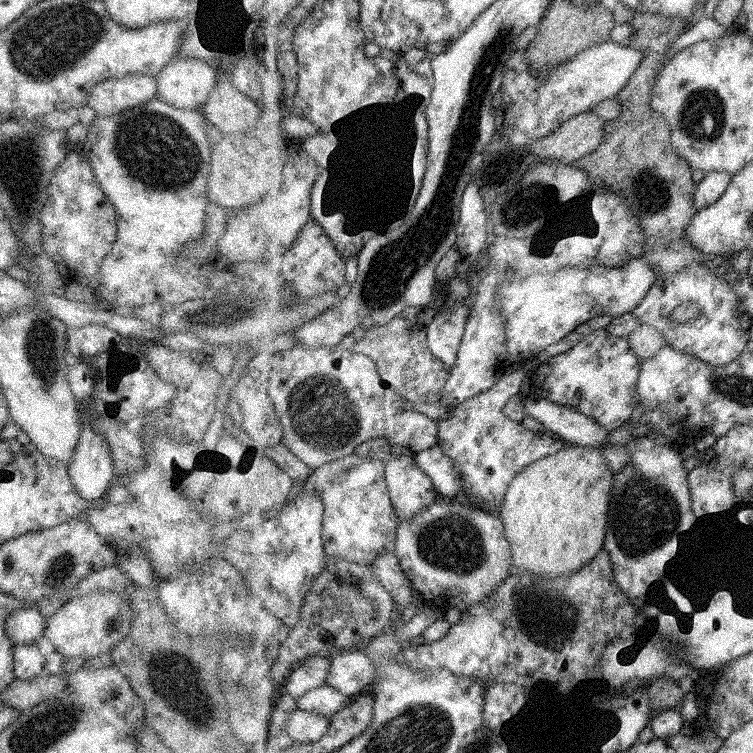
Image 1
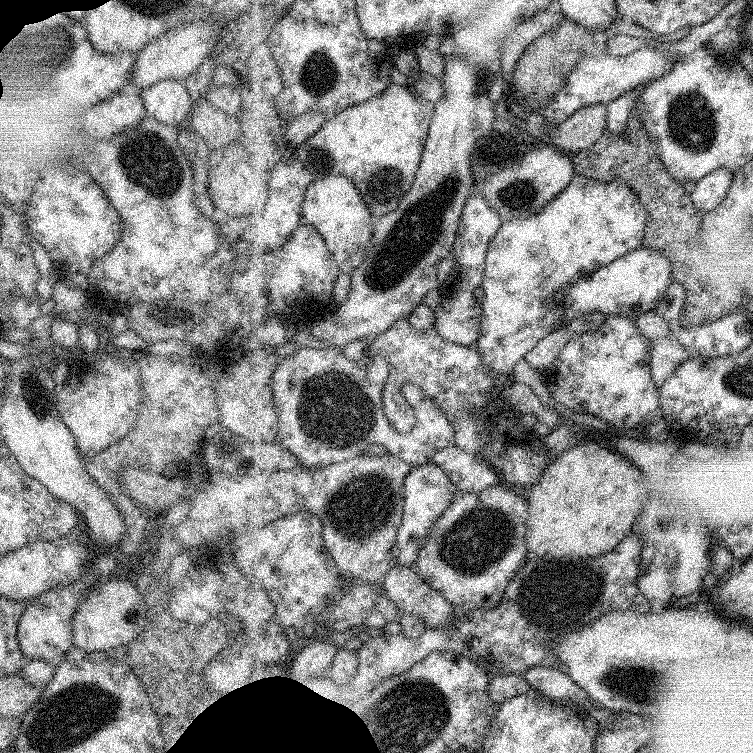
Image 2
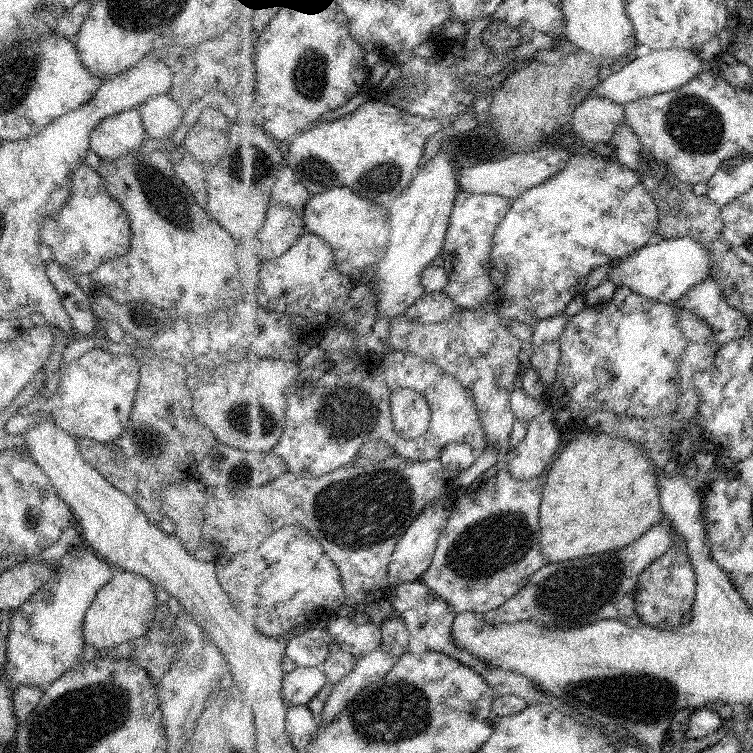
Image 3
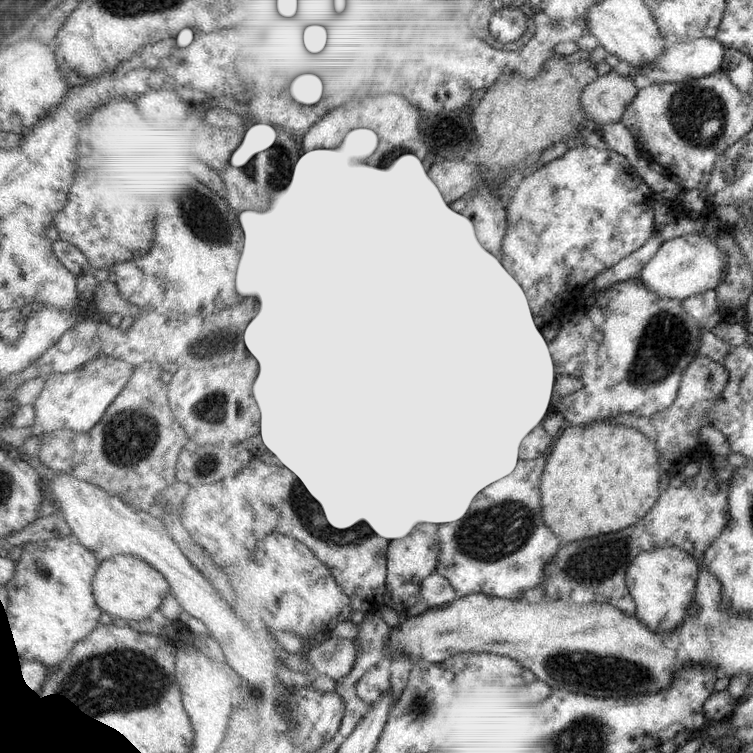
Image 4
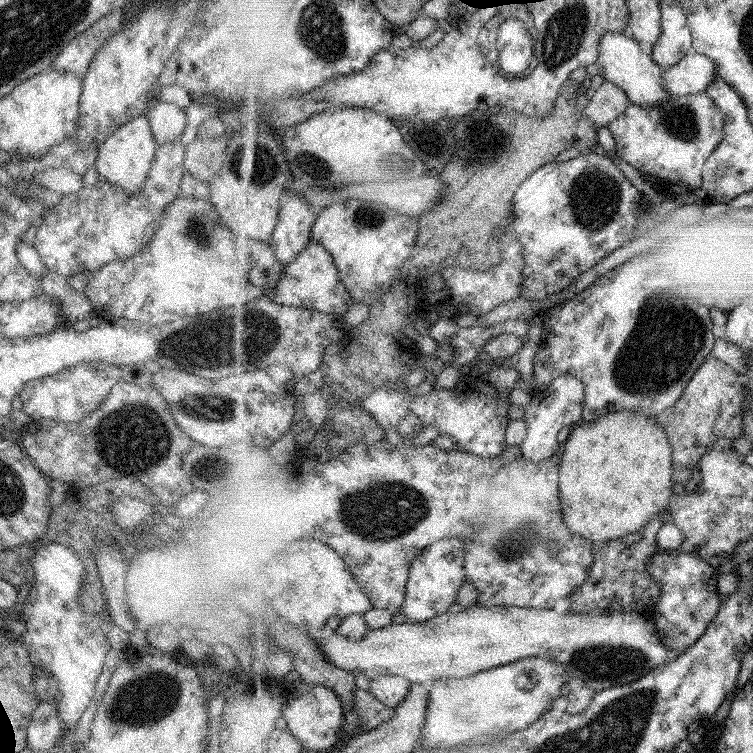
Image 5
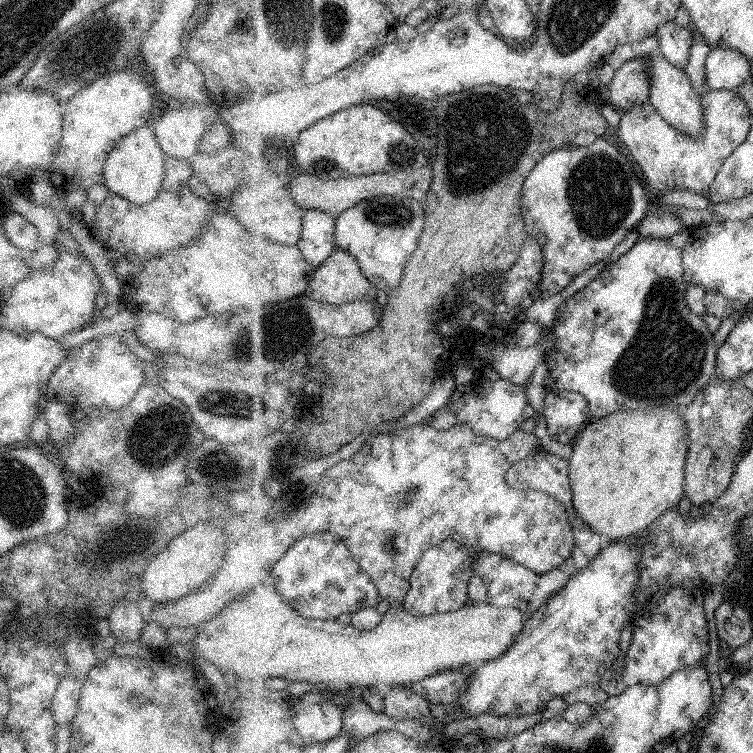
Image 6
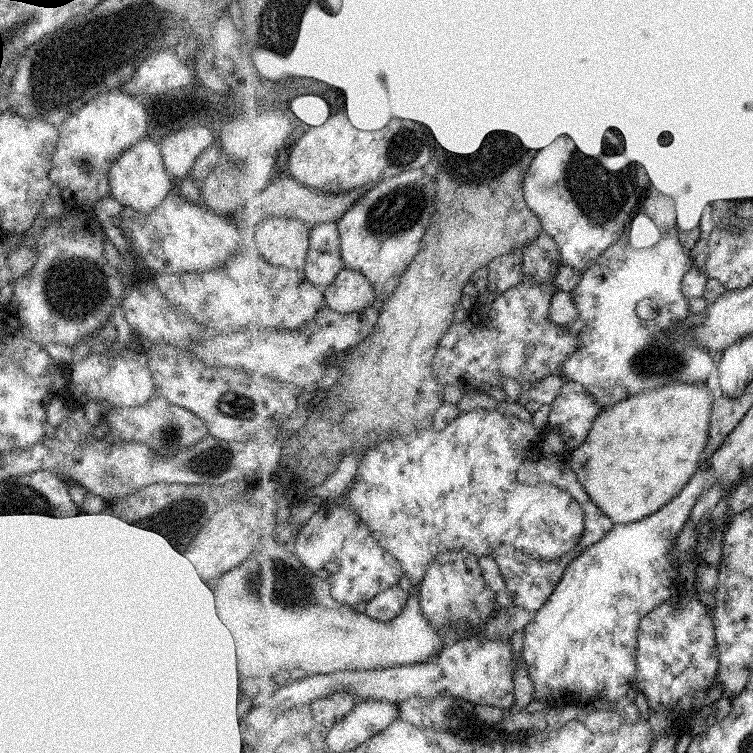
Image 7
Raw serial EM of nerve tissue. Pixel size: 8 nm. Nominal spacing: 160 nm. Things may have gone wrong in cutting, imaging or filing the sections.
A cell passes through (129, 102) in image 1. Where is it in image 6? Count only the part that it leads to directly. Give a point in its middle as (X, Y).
(134, 169)

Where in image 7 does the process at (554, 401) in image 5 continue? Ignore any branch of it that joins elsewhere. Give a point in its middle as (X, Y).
(572, 414)

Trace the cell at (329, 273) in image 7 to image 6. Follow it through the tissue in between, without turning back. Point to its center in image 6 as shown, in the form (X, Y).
(318, 244)

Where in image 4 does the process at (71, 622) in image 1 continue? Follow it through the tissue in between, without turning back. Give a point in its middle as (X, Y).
(124, 587)

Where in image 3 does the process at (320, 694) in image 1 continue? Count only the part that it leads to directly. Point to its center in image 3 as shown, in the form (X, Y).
(301, 685)

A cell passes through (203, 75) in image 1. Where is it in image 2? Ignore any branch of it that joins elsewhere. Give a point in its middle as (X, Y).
(168, 102)

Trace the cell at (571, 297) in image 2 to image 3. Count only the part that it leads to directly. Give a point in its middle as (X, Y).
(666, 272)

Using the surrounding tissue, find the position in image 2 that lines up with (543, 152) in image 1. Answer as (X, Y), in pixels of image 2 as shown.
(545, 146)

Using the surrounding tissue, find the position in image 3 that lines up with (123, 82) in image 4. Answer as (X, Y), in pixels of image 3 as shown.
(132, 96)

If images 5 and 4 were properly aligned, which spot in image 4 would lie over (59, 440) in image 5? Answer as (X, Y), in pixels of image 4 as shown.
(67, 439)

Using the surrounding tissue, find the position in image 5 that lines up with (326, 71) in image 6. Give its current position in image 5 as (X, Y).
(321, 72)

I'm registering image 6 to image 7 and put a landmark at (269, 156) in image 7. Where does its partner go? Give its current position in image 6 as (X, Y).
(275, 149)

